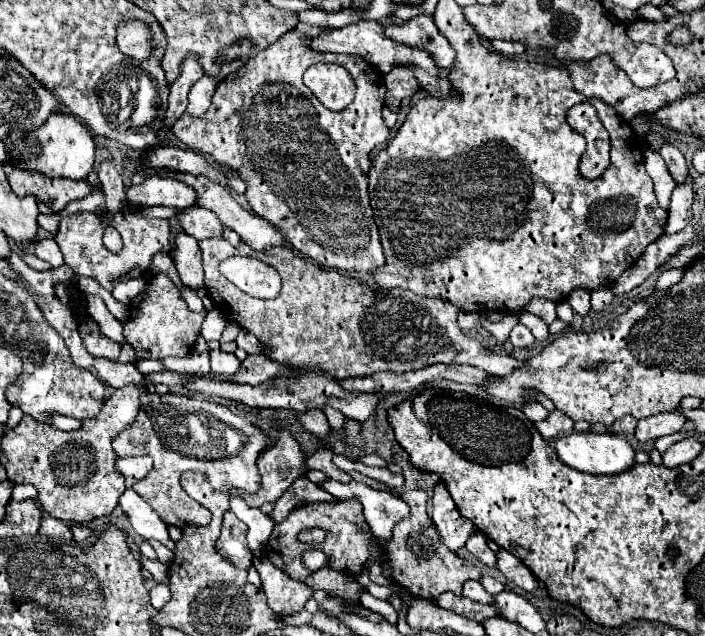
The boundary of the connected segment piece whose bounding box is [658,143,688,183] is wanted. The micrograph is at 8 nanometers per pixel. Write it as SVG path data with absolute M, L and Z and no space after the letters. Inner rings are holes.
M664 143L658 153L660 153L662 159L668 163L668 169L670 169L672 177L674 177L678 183L682 183L682 181L686 179L686 175L688 175L688 165L686 165L684 155L680 153L680 149L674 147L672 143Z

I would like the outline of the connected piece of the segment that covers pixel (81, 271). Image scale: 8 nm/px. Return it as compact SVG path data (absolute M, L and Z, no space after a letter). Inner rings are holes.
M124 207L116 215L86 213L86 211L68 215L60 221L60 227L58 227L58 233L54 235L54 241L58 243L58 247L64 255L64 263L72 271L76 271L80 277L96 279L108 291L112 291L112 287L116 283L122 283L122 281L128 281L134 277L142 277L148 271L150 259L156 253L172 249L168 221L138 215L136 209L132 209L132 207ZM106 227L114 227L124 241L124 249L118 255L110 253L102 245L102 229L106 229Z

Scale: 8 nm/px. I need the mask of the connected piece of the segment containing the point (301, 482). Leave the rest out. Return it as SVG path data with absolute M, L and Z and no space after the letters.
M300 477L292 483L290 489L286 489L282 493L282 497L278 499L278 511L272 511L270 517L274 523L282 523L282 519L286 519L286 515L296 509L298 505L310 505L310 503L336 503L338 499L334 499L330 493L314 487L314 483L310 483L306 477Z

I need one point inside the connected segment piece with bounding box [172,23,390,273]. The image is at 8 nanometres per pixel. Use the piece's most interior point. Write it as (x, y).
(305, 167)

